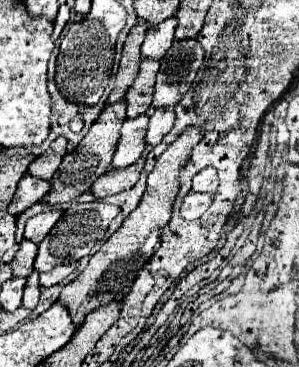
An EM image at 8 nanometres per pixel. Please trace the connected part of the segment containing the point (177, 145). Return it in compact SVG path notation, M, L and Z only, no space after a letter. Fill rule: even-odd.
M185 128L181 132L181 136L157 158L157 164L147 178L147 190L139 206L125 218L123 226L99 248L99 252L91 256L89 266L75 280L63 286L59 302L71 310L71 318L75 324L81 324L87 312L111 302L115 296L125 296L131 290L133 280L159 248L161 230L171 220L173 202L179 192L179 170L189 162L191 150L201 142L201 138L203 128Z

